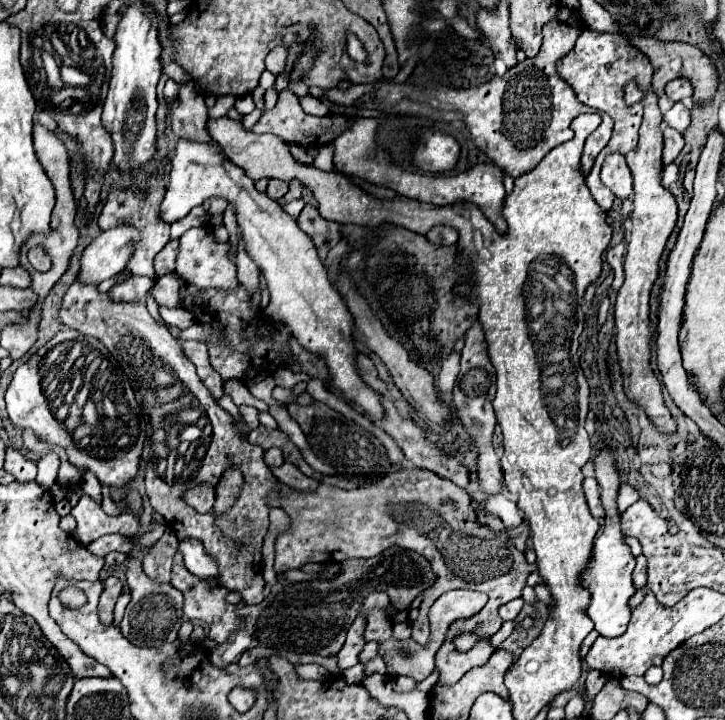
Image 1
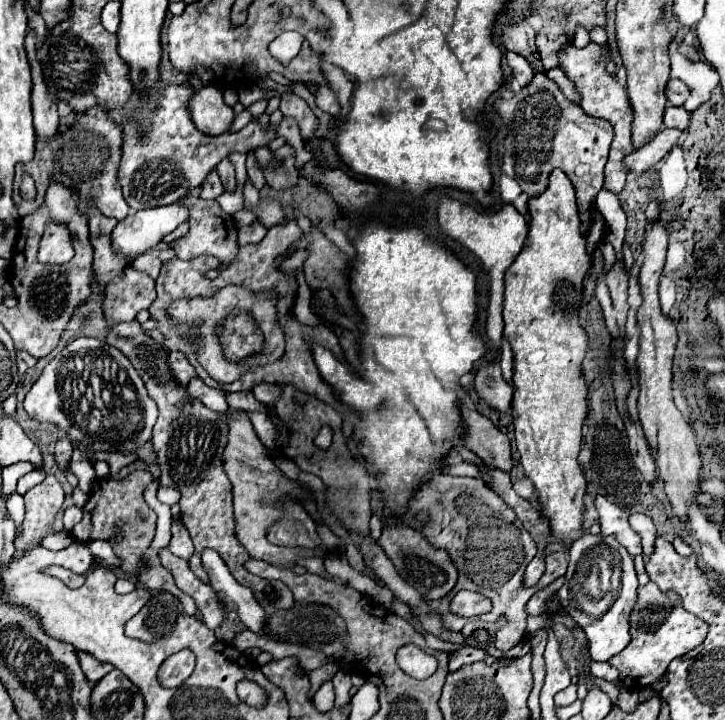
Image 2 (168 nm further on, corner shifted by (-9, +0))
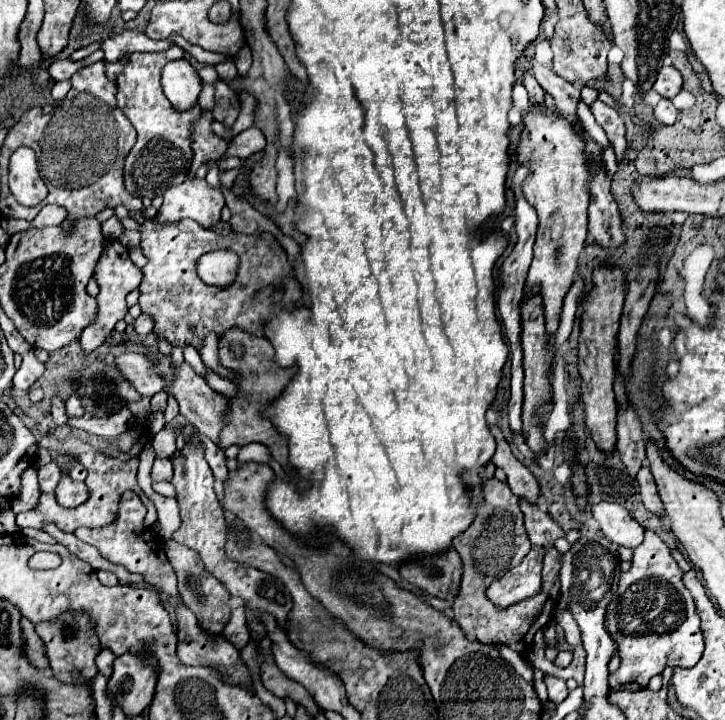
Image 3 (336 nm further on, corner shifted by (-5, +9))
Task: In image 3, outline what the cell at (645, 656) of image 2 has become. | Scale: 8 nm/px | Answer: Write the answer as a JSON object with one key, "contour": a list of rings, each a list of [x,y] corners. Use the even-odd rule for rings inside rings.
{"contour":[[[646,528],[644,542],[634,550],[632,568],[622,572],[618,590],[606,610],[606,628],[610,628],[622,658],[618,672],[610,676],[612,690],[642,690],[666,666],[690,668],[700,660],[704,638],[694,600],[682,584],[682,574],[670,556],[670,548],[656,532]]]}

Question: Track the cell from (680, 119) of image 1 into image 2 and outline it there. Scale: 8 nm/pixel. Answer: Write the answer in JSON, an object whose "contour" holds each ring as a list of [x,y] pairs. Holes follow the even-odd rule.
{"contour":[[[668,105],[664,111],[664,125],[670,129],[680,129],[684,131],[690,123],[690,113],[684,107],[672,107]]]}

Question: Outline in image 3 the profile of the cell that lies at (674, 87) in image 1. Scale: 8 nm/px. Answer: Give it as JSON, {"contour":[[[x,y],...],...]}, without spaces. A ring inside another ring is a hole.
{"contour":[[[664,66],[658,72],[658,78],[654,82],[654,90],[664,98],[674,98],[682,90],[682,76],[676,68]]]}

